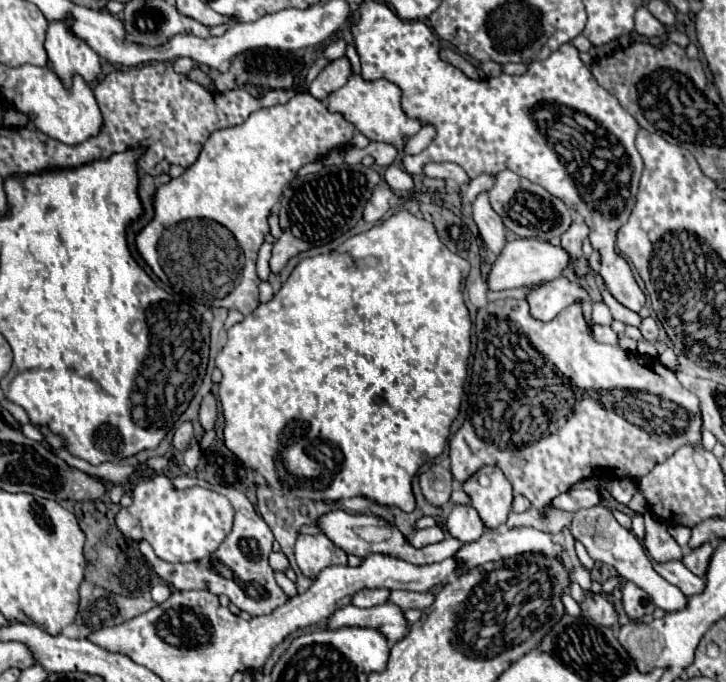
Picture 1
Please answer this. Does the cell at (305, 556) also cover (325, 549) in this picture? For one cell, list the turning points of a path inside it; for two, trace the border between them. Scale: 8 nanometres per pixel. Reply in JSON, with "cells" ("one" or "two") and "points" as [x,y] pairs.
{"cells":"one","points":[[314,551]]}

